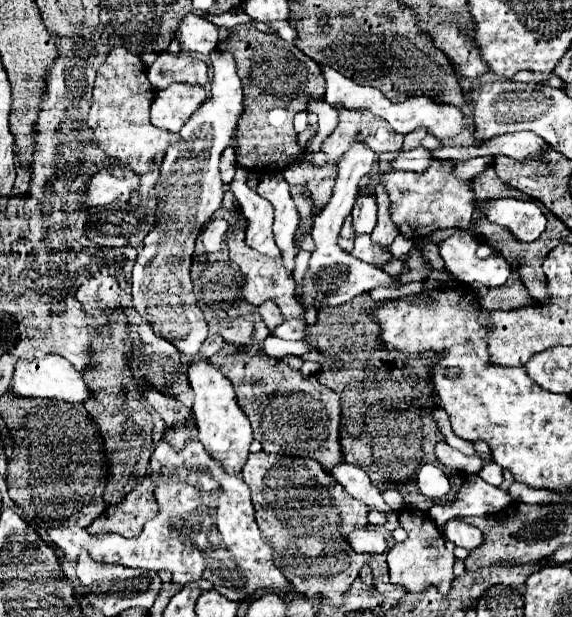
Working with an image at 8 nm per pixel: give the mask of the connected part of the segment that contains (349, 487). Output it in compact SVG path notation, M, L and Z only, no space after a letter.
M343 460L333 470L329 470L329 474L331 474L331 478L337 484L343 486L343 490L349 496L365 502L369 506L369 510L381 512L385 516L385 520L387 520L385 522L387 530L395 530L400 527L398 514L391 512L391 508L385 504L381 492L371 484L369 476L361 468L357 468L357 466L353 466L353 464L349 464L349 462Z

